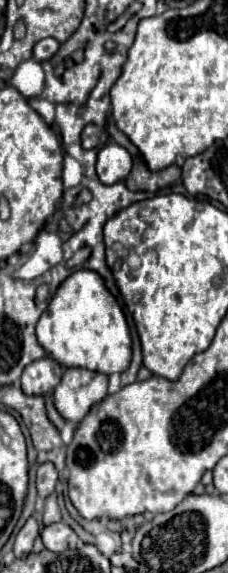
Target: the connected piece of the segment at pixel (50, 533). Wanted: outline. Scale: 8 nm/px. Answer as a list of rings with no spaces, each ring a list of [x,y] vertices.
[[[56,522],[56,524],[50,524],[50,526],[46,526],[42,530],[42,542],[44,542],[46,550],[60,554],[60,552],[64,552],[68,548],[76,548],[78,536],[68,524]]]

